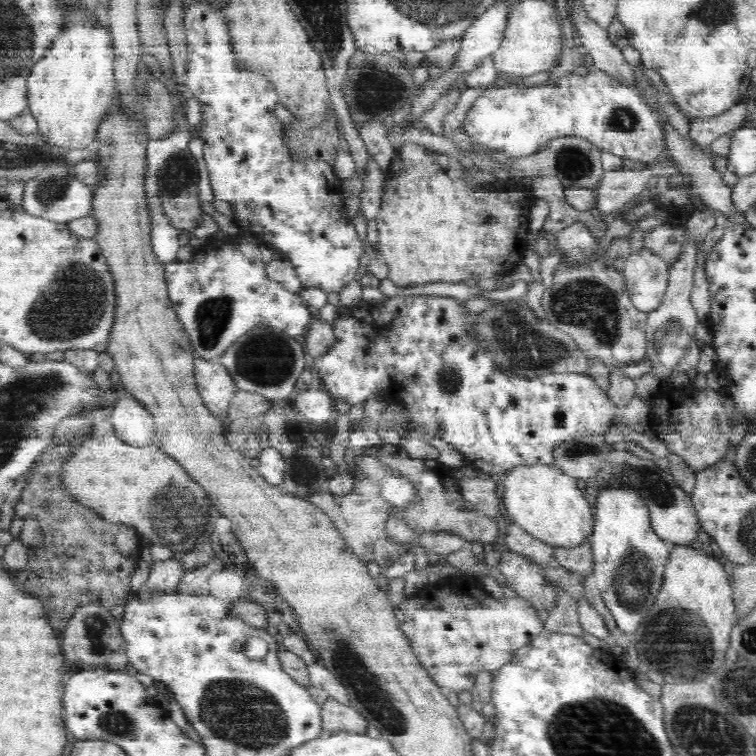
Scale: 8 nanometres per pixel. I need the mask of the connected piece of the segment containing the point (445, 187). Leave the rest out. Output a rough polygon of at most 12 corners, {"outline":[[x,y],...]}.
{"outline":[[416,143],[385,172],[377,252],[407,287],[508,277],[520,183],[482,190]]}

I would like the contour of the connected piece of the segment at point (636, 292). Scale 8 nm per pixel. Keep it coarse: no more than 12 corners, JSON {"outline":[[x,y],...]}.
{"outline":[[648,249],[625,259],[623,277],[638,310],[662,304],[669,283]]}

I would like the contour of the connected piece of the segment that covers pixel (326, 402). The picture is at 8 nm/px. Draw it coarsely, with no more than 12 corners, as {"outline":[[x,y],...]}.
{"outline":[[322,388],[297,392],[296,411],[322,424],[332,416],[332,399]]}

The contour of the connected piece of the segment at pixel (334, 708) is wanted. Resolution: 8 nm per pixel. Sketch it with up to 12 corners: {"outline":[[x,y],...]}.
{"outline":[[329,696],[320,706],[324,734],[364,732],[365,716]]}

